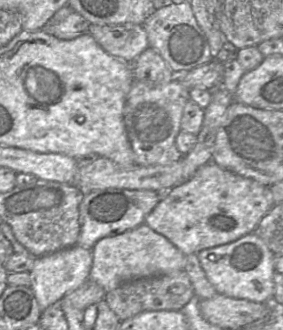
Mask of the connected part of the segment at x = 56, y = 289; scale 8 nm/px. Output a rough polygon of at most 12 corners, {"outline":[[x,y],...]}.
{"outline":[[92,251],[34,258],[30,287],[41,311],[89,279]]}

